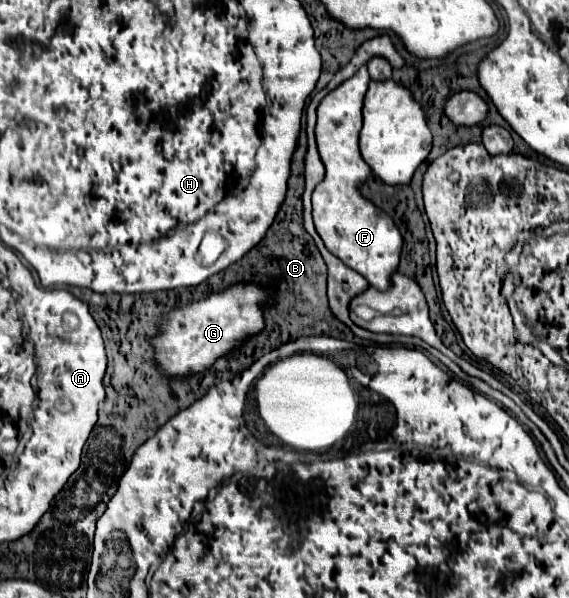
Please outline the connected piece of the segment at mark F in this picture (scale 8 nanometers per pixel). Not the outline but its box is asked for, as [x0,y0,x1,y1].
[312,66,402,290]

